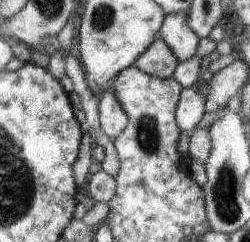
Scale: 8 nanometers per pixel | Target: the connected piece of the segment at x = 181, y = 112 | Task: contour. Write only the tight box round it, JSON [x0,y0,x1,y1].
[175,87,205,132]

